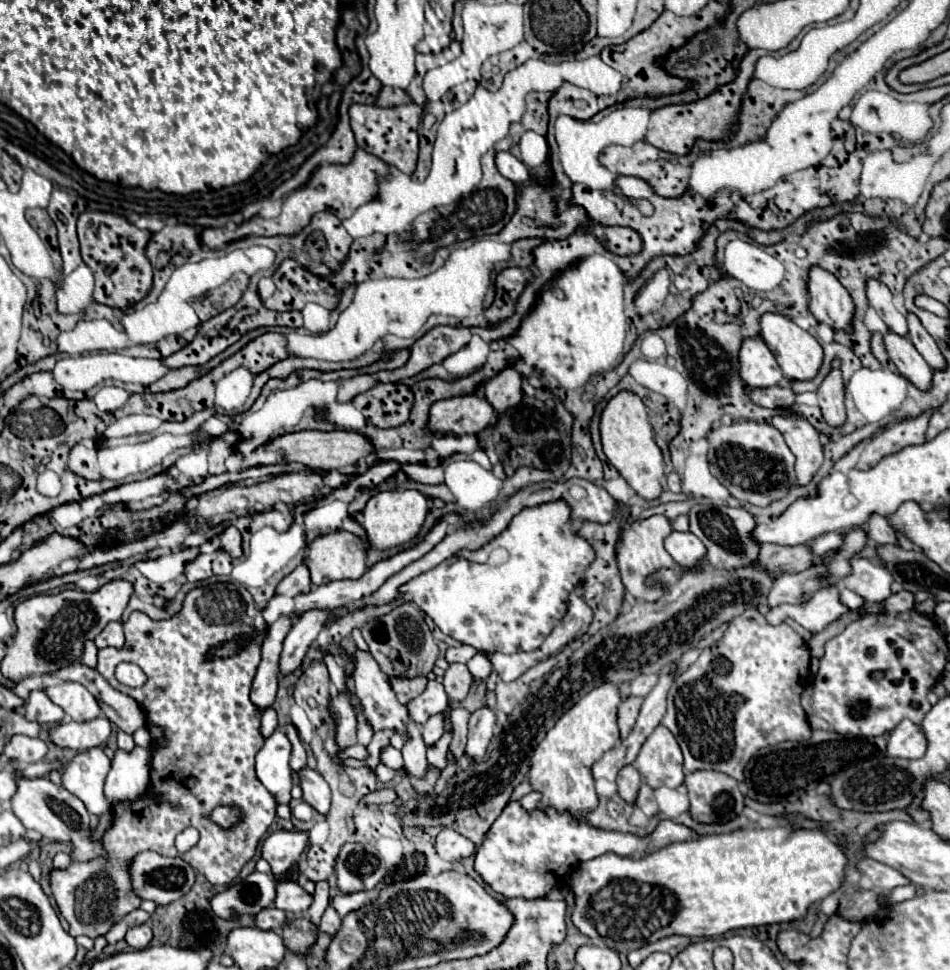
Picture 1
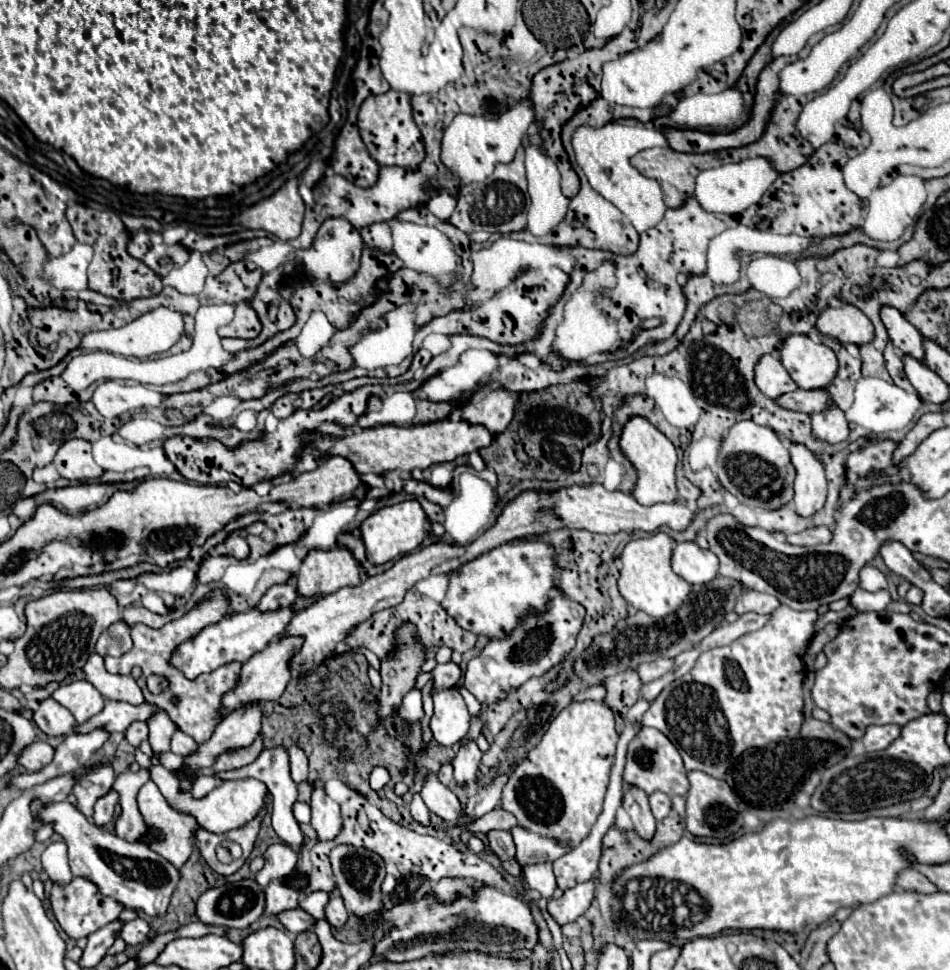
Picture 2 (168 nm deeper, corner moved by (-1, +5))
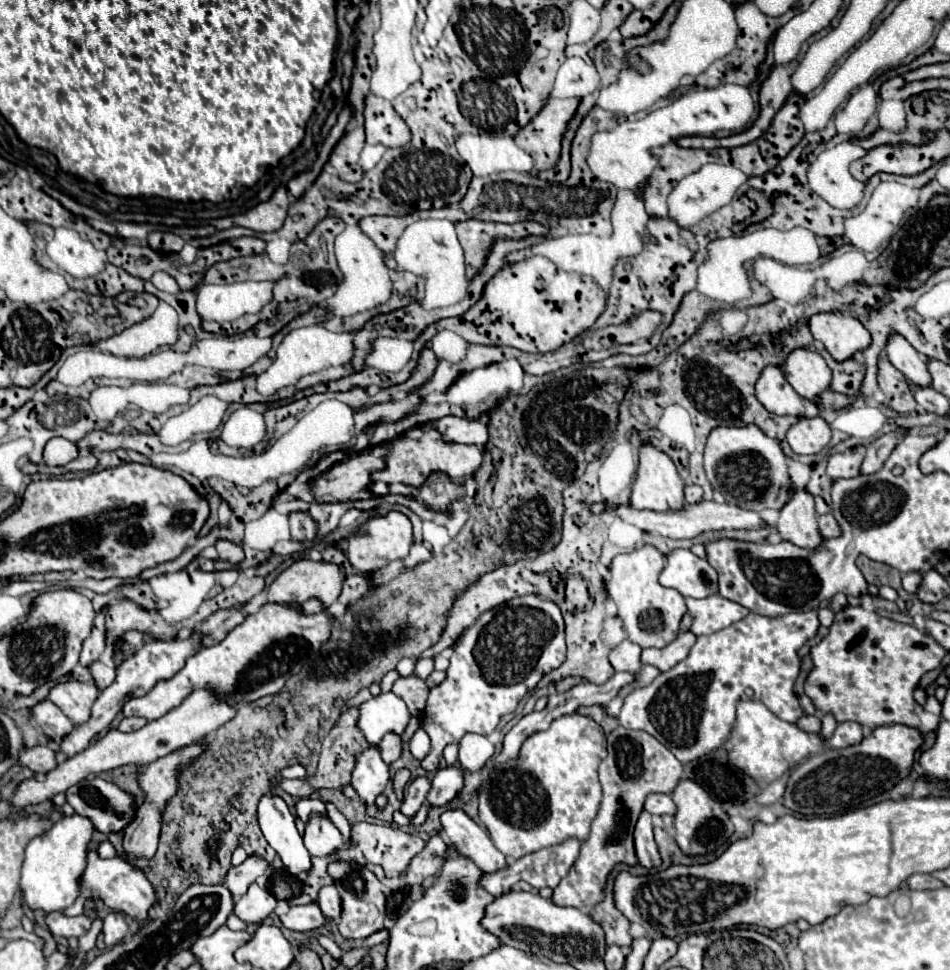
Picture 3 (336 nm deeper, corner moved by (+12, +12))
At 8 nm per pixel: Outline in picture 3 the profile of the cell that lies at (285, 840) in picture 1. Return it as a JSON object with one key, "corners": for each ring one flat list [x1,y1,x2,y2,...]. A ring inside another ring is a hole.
{"corners":[[251,854,241,866,235,866,227,872,227,878,225,878,225,886,231,890,231,894,235,898,243,896,249,888,249,884,257,882,259,878,267,876,271,870,271,864,259,856,259,854]]}

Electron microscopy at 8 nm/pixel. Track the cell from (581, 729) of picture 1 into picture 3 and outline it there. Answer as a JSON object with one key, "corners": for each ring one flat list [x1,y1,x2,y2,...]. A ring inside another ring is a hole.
{"corners":[[579,712,559,716,545,732,531,734,515,760,505,762,497,772,493,770,489,780,481,786,479,792,479,818,487,826,493,844,507,858,521,858,525,854,537,852,547,846,555,846,565,842,567,838,587,840,587,828,591,820,597,816,601,802,601,784,597,778,597,768,607,756,605,732,591,716,583,716]]}

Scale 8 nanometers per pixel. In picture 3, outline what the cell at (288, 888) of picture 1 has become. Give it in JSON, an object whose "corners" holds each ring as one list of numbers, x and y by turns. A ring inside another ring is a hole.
{"corners":[[251,884,247,894,235,902,233,912,243,922,263,922,275,910,275,906,277,906,277,898,269,888]]}

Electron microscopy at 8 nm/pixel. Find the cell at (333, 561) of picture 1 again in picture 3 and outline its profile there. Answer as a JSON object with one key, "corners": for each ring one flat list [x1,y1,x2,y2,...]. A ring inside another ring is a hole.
{"corners":[[297,560,285,568,269,586,269,602,305,602,313,596,321,598,325,606,331,606,341,594,345,576,333,562]]}

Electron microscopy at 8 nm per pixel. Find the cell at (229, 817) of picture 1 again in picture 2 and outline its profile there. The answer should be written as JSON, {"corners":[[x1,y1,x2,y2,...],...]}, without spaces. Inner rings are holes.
{"corners":[[136,749,136,763,142,767,142,769,148,769,150,773,150,779,158,785,160,793,166,797,166,801,176,809,176,811,184,811,184,813,190,813,196,817,198,825,210,833,224,833,224,831,230,831,230,829,236,829,236,827,242,827,244,823,252,821,258,811,262,809,266,797,268,797,268,787,258,781,258,779,236,779,236,781,222,781,210,795,206,795,204,799,194,799,190,793,182,793,178,783,176,783,176,777,172,775,172,771,164,769,162,765,152,765,152,759,148,755,144,755,140,749]]}

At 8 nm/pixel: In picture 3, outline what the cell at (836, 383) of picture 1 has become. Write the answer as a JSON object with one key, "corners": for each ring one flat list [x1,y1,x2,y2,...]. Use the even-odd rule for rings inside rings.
{"corners":[[799,416,789,428,787,442,795,454,817,454,831,440,831,428,821,416]]}

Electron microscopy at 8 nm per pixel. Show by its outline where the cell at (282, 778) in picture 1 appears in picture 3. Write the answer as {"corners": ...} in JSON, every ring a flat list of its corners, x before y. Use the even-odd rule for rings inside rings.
{"corners":[[275,794,259,800,259,826,269,846,281,856,285,868,291,874,307,872,311,868,311,854,303,846,303,838,295,828,295,820,283,798]]}

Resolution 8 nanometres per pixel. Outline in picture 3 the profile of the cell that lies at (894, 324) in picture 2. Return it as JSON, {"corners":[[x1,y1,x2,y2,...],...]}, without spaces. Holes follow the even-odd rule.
{"corners":[[893,332,887,338,887,346,885,346,885,354,891,360,891,364,905,374,905,378,913,384,919,386,927,386,931,384,931,376,927,370,927,362,925,358,921,360,921,354,899,334]]}

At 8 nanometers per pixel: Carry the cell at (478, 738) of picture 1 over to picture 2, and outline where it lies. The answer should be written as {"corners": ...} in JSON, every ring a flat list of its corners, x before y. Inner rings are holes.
{"corners":[[474,741,468,745,462,745,460,751,456,753,456,757,452,759,454,781,460,785,468,785,470,781,476,781,478,769,480,769,480,757,482,757,482,753]]}

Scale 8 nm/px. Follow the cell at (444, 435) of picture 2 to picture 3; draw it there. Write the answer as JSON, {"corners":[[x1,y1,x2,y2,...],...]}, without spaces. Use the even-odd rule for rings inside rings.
{"corners":[[433,426,425,430,421,440,411,440,403,434,383,444,383,448,389,450,389,454,385,454,383,458,387,460,387,468,383,468,383,472,375,472,375,476,371,478,381,480,385,484,403,482,403,484,419,486,435,470,449,474,455,482,465,482,465,476,469,472,475,472,481,464,481,450,475,448,475,444,447,444,447,440,443,440,443,436,439,436,439,432,435,432]]}

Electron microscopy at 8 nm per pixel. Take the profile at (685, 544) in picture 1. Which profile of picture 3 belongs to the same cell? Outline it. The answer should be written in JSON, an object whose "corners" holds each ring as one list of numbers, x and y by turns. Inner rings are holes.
{"corners":[[675,548,667,554,667,564,659,576,659,582,679,590,683,596,693,598,705,598,717,592,715,568,687,548]]}

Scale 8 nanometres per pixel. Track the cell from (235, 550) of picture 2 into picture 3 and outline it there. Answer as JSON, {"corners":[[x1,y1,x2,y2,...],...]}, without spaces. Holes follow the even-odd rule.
{"corners":[[217,540,215,548,217,548,221,560,227,560,231,564,239,564,243,560,243,548,233,544,233,542,229,542,229,540]]}

